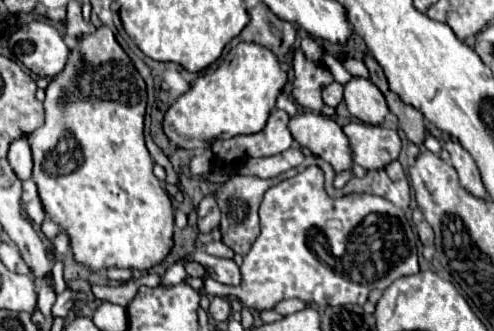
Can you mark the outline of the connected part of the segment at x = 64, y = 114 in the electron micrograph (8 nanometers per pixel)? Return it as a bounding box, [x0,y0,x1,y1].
[27,26,173,272]

